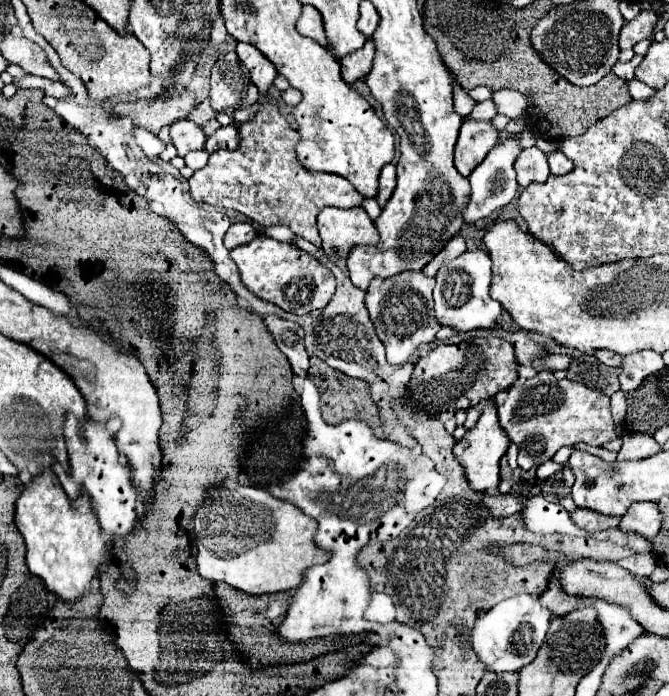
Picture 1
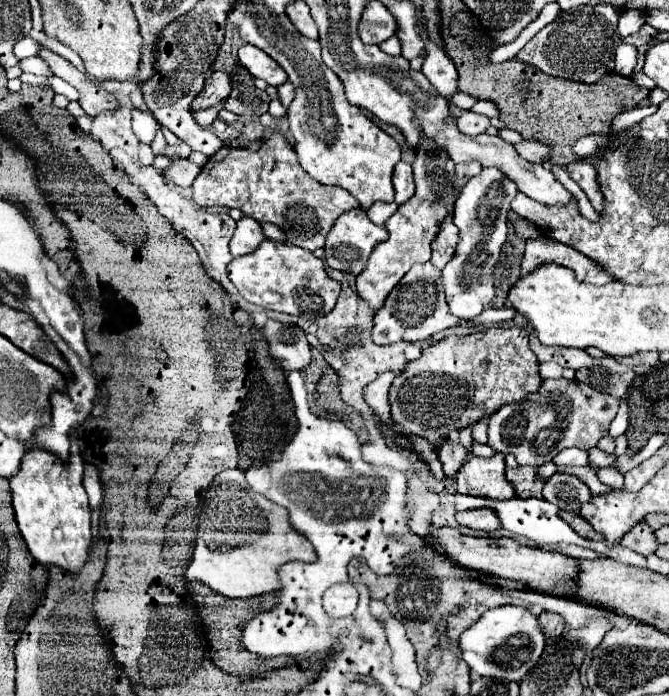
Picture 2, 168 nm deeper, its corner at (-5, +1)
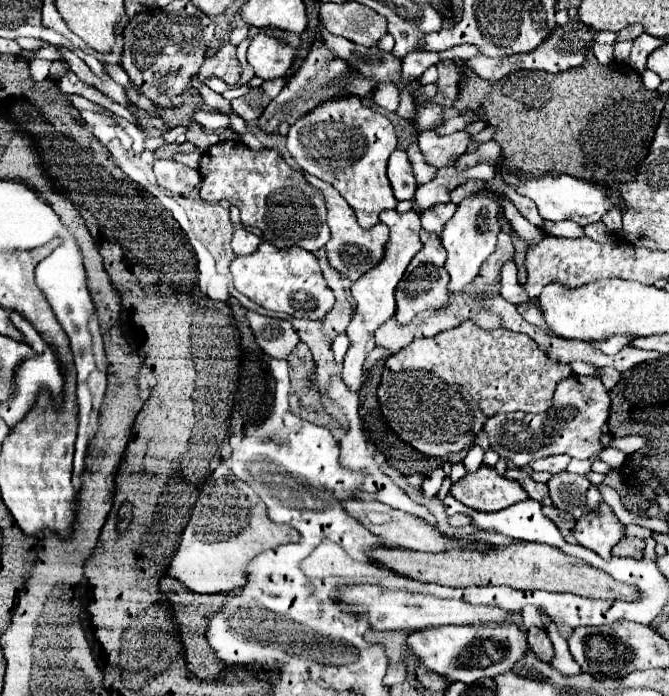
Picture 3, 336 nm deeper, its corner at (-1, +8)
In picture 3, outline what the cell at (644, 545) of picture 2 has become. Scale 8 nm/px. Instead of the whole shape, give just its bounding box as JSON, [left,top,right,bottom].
[611,538,645,560]

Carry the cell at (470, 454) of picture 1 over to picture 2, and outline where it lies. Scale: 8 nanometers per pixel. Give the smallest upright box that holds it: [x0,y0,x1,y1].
[455,453,515,499]

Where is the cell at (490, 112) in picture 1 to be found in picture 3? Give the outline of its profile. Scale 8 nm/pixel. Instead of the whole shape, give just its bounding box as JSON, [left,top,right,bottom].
[417,130,469,170]

